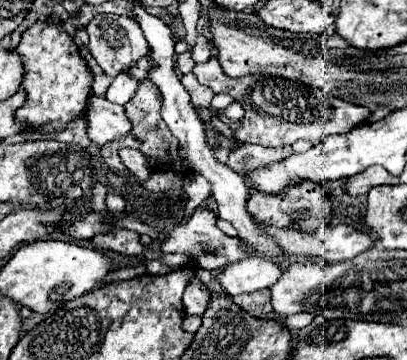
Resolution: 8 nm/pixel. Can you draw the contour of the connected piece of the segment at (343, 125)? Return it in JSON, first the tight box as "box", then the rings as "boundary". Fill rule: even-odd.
{"box":[193,57,369,147],"boundary":[[[211,57],[203,65],[195,65],[193,73],[197,81],[205,87],[209,87],[213,93],[225,93],[231,95],[235,101],[241,103],[245,109],[245,115],[241,119],[241,127],[233,129],[233,137],[237,137],[241,143],[259,143],[265,147],[279,147],[279,145],[293,145],[299,139],[309,141],[311,145],[321,143],[327,135],[335,133],[347,133],[357,123],[365,121],[369,117],[369,109],[357,107],[349,101],[337,99],[333,95],[327,95],[319,89],[311,87],[299,87],[289,83],[283,77],[239,77],[233,79],[223,73],[217,57]]]}

